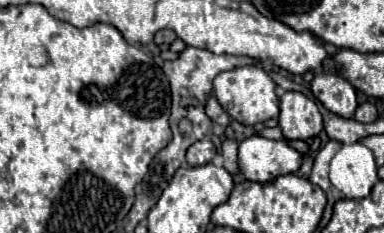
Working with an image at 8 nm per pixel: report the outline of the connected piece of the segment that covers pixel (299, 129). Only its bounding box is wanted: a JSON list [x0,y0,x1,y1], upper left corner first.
[279,91,323,141]

